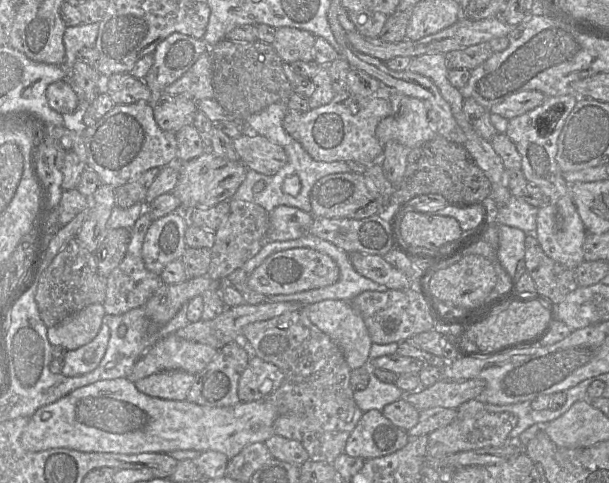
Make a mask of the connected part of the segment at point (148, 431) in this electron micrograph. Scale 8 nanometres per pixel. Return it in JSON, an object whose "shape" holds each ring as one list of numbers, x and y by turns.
{"shape":[[117,378,110,380,101,380,84,387,78,388,57,401,39,408,31,417,21,435,21,445,30,452,40,452,52,448,68,448,80,452,104,452,118,454,140,454,140,453,166,453,177,450,194,450,198,452,217,451,223,453,227,458,235,457,244,447,253,443,265,443,267,439,275,434,273,425,278,417,278,411,275,406,265,401,239,402,230,407,210,407,201,406,188,401,167,400,141,393,135,387,135,384,128,378]]}

